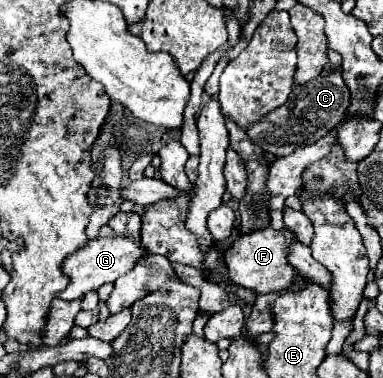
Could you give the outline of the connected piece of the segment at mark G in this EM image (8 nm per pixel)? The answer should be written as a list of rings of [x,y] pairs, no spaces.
[[[114,234],[112,238],[94,238],[90,240],[84,248],[80,248],[78,252],[74,252],[72,256],[68,256],[64,260],[64,274],[70,276],[70,284],[64,292],[60,292],[58,296],[64,300],[76,300],[80,296],[84,296],[90,290],[98,290],[102,284],[106,282],[116,282],[120,276],[124,276],[126,272],[130,272],[130,268],[134,268],[136,260],[146,252],[146,248],[136,242],[130,240],[130,236],[118,236]]]

